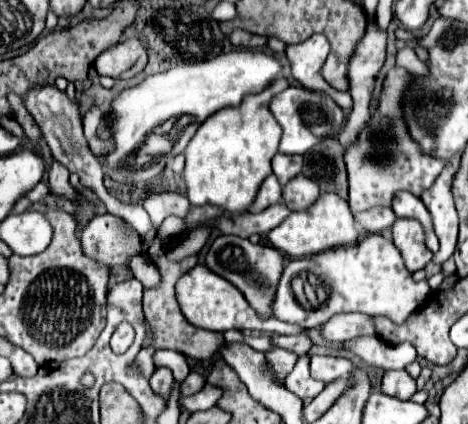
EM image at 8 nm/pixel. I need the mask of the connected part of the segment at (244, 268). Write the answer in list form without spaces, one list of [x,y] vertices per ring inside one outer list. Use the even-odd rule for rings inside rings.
[[[217,236],[213,244],[209,246],[205,254],[205,266],[219,274],[221,278],[229,280],[233,286],[237,286],[247,302],[263,316],[271,316],[271,302],[273,294],[277,288],[277,282],[283,272],[283,254],[277,252],[273,246],[261,246],[261,244],[251,244],[249,240],[237,238],[237,236]]]

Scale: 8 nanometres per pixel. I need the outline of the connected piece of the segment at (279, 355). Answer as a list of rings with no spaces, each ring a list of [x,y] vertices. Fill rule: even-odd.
[[[277,348],[277,350],[267,354],[267,360],[273,366],[273,370],[277,374],[277,380],[283,382],[285,376],[293,370],[293,364],[297,362],[297,354],[291,352],[291,350],[285,350],[285,348]]]

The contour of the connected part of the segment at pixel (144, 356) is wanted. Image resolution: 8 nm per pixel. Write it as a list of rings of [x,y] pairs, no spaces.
[[[159,256],[155,260],[157,268],[161,270],[161,284],[157,288],[145,288],[143,290],[143,312],[145,312],[145,320],[149,322],[151,330],[153,330],[153,338],[155,338],[155,344],[151,348],[143,348],[137,358],[135,358],[135,368],[141,376],[145,376],[147,380],[151,378],[151,374],[155,372],[155,366],[153,366],[153,352],[159,350],[159,348],[173,348],[173,350],[183,350],[187,352],[189,356],[195,356],[197,360],[205,360],[205,358],[211,358],[223,344],[223,336],[217,334],[217,332],[209,332],[209,330],[201,330],[201,328],[195,328],[193,324],[189,324],[185,320],[185,316],[181,314],[179,310],[179,304],[177,304],[177,298],[175,298],[175,284],[177,280],[189,272],[195,264],[197,264],[197,256],[191,256],[191,258],[185,258],[183,262],[169,262],[165,256]]]

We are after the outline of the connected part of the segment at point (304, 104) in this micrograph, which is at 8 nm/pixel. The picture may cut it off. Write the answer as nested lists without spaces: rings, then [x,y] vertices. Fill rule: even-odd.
[[[289,86],[287,90],[275,94],[269,104],[269,110],[283,128],[279,152],[281,154],[305,154],[321,138],[333,136],[343,120],[343,110],[323,92],[311,92],[307,88]]]

